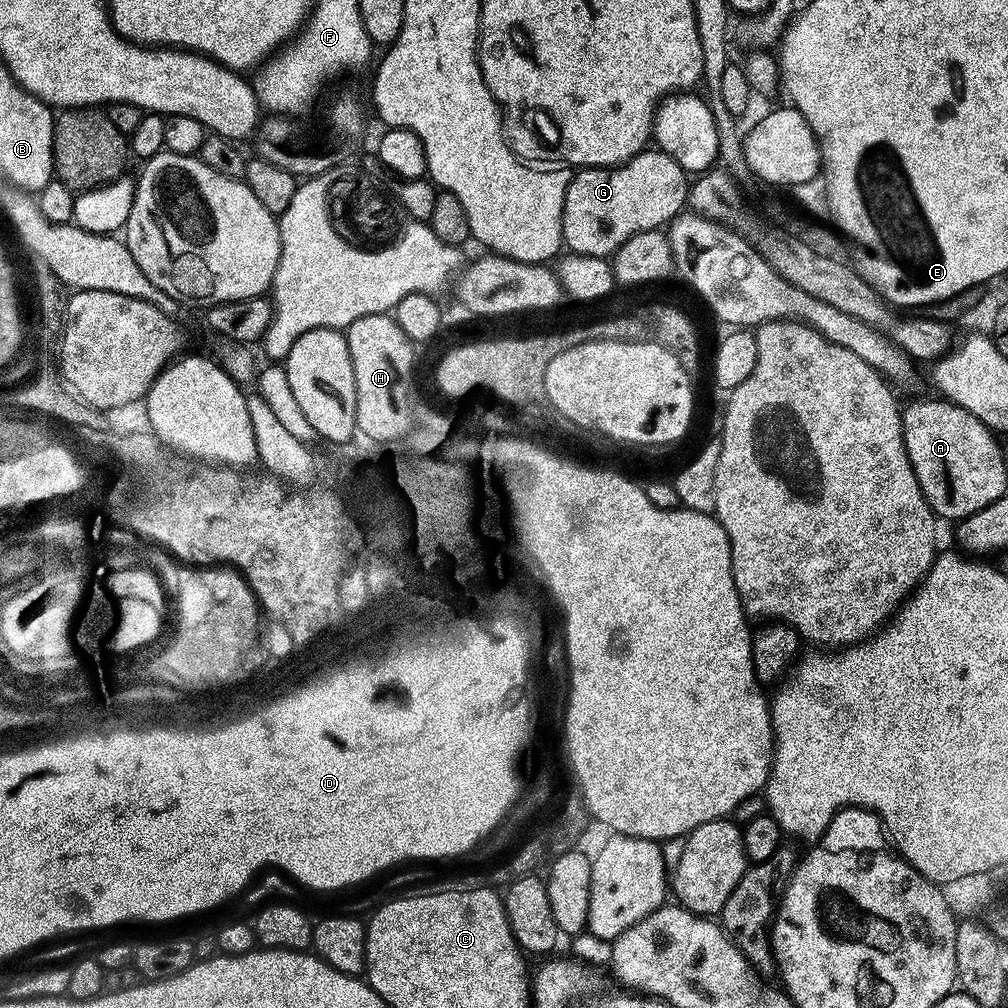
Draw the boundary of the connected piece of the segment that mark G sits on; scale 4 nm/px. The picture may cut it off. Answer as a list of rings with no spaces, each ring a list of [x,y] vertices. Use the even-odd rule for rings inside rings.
[[[645,150],[630,158],[625,164],[615,168],[582,168],[573,175],[564,199],[562,214],[562,244],[569,253],[577,256],[611,257],[622,246],[639,232],[654,232],[672,223],[685,211],[690,187],[689,173],[684,171],[670,154],[659,150]]]

